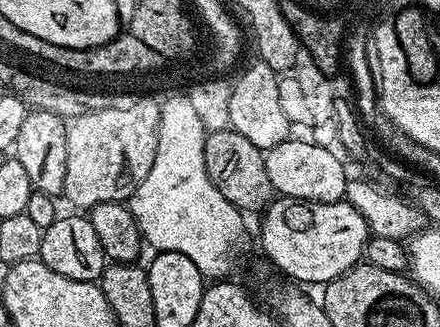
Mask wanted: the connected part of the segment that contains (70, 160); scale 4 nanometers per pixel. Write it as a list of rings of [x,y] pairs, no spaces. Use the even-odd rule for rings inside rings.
[[[151,96],[140,97],[143,99],[132,106],[113,104],[104,111],[89,112],[88,115],[77,116],[67,122],[64,199],[68,198],[75,206],[90,208],[98,202],[126,203],[135,195],[141,180],[145,180],[145,176],[149,176],[149,168],[153,168],[153,156],[157,156],[160,103],[147,97]]]

